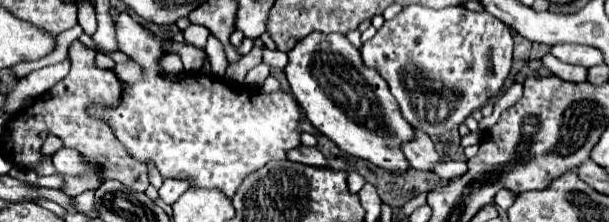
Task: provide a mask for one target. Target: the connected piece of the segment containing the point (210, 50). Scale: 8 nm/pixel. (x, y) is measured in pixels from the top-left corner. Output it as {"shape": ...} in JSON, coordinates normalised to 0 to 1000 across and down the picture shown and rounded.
{"shape":[[[345,162],[345,171],[342,171],[342,198],[338,198],[335,234],[342,243],[345,315],[351,324],[351,342],[358,342],[358,351],[368,351],[365,333],[371,324],[371,297],[374,297],[374,279],[371,279],[368,216],[365,216],[365,198],[355,180],[355,162]]]}

